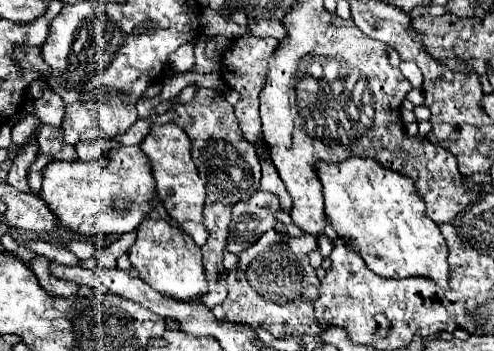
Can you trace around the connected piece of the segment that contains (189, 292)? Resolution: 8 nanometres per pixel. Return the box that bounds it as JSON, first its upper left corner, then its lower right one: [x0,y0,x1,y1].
[127,219,207,301]

